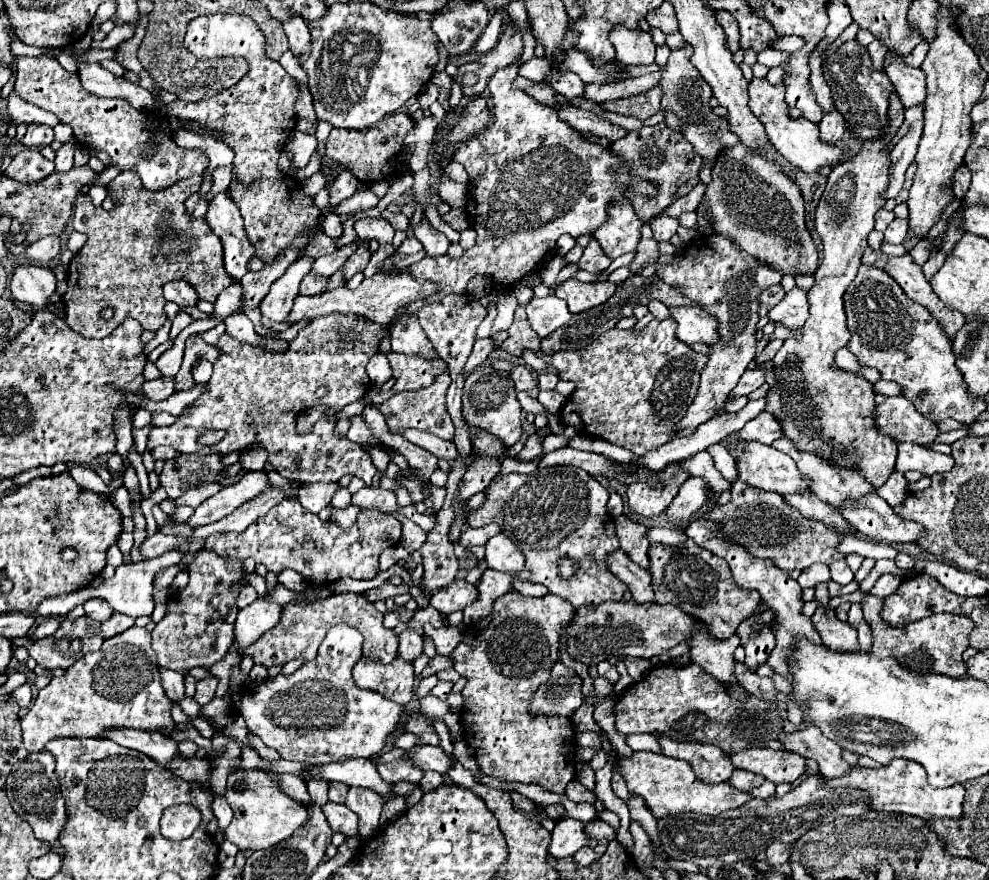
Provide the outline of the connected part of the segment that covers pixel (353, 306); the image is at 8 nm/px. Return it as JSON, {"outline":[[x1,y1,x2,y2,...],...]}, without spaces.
{"outline":[[390,270,388,274,378,272,370,278,364,278,362,284,356,290,340,286,332,292,324,292,324,294,318,294,318,296,298,296,294,300,292,312,286,318,286,322,298,322,298,320,304,320,304,318,312,320,312,318,326,316,326,314,332,314,332,312,342,312,342,314,358,314,358,316,364,316,364,318,368,318,372,322,378,322,382,326,390,326,398,308,408,306,416,300,428,300,436,292,438,292,438,282,426,280,426,282,420,284,408,270,402,270,402,272,400,270]]}

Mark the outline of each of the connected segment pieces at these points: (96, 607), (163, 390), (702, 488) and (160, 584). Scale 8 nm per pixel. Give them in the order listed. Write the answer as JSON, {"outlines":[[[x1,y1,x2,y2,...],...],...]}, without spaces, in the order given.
{"outlines":[[[90,598,84,604,84,610,86,610,86,616,90,616,98,622,106,622,114,614,114,610,110,608,110,604,104,598]],[[161,377,156,380,146,381,142,389,149,399,159,402,167,399,175,392,174,385,174,378]],[[688,478,680,486,672,504,666,508,668,522,674,524,676,530,684,530,692,514,702,508,702,504,706,502,706,490,708,484,702,478]],[[170,566,168,570,160,570,156,574,156,580,154,580,154,590,166,590,166,588,170,588,170,584,172,584,172,580,174,580,176,574,178,574,178,566]]]}

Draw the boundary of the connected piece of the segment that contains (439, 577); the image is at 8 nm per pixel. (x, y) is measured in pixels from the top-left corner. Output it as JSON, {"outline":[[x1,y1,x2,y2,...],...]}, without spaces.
{"outline":[[456,458,456,466,450,470,448,484,446,484,446,488,448,488,446,500,444,500,442,510,438,512,438,526,428,532,428,538,426,538,424,546,420,548,420,552,424,556,422,584,430,592,430,596,436,594,438,590,446,588,450,582,454,582,460,572,460,562,454,554,454,544,448,542,448,530,454,520,454,508,452,508,454,490,458,486,458,482,462,480,464,472,466,472,464,460]]}

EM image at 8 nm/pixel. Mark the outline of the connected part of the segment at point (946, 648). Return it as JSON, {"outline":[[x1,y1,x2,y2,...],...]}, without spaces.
{"outline":[[868,594,862,602,864,618,872,628,872,650,876,658,896,658,900,666,920,674,944,674,950,678,962,678,966,666,962,660,964,650,968,648,968,634,972,630,972,620,956,614,932,614,928,618,910,622,906,626,890,626,882,620,882,598]]}

